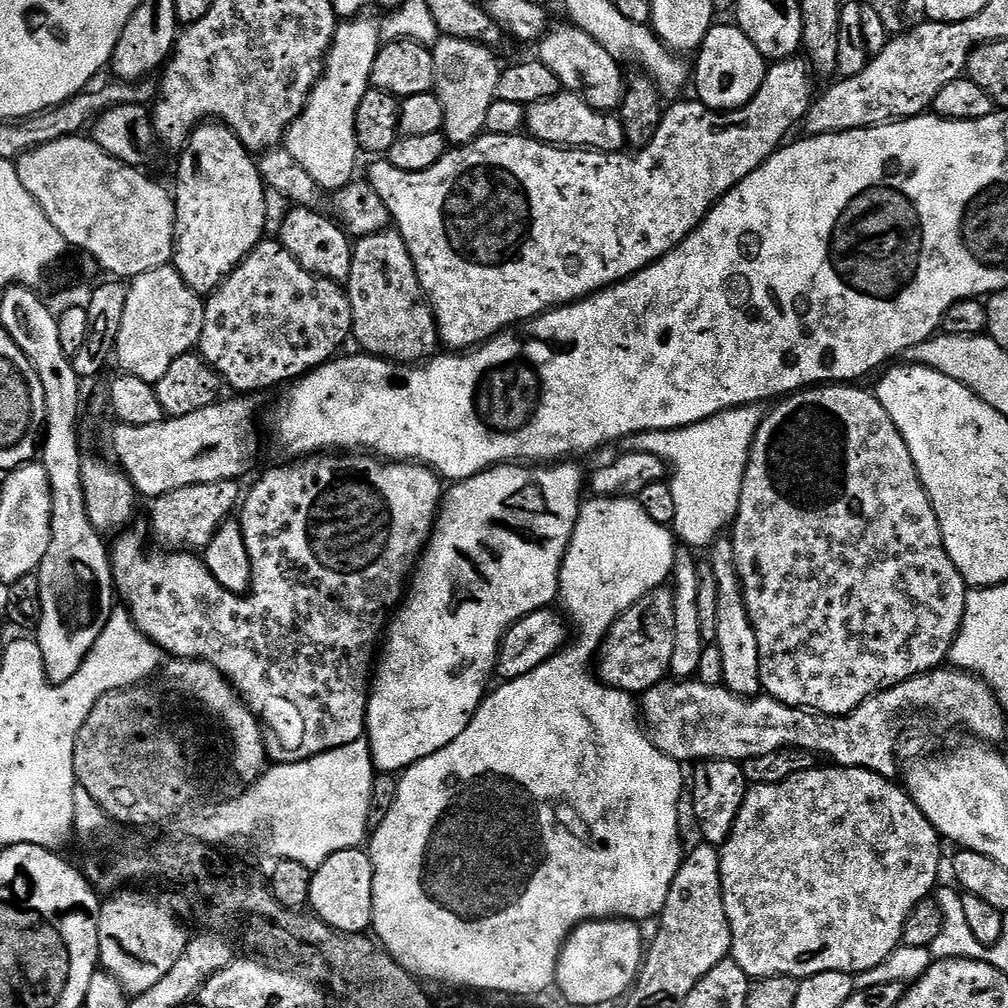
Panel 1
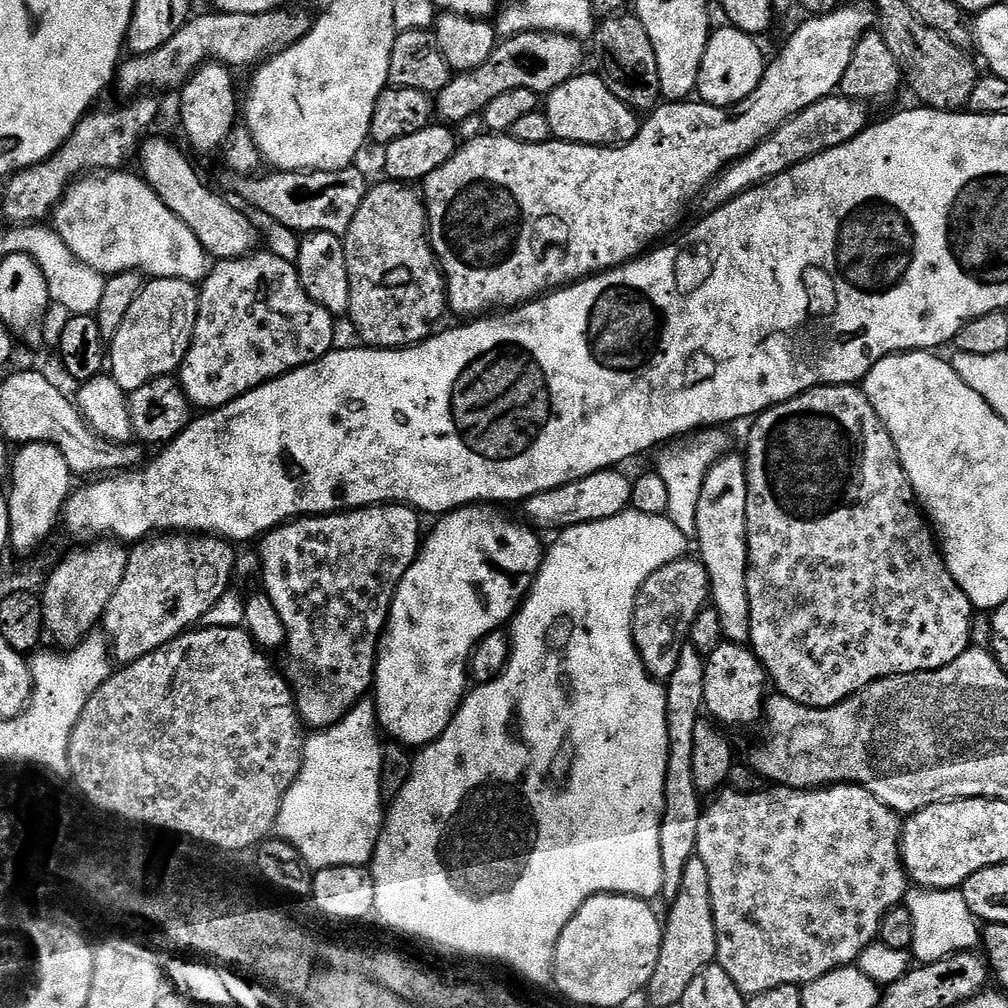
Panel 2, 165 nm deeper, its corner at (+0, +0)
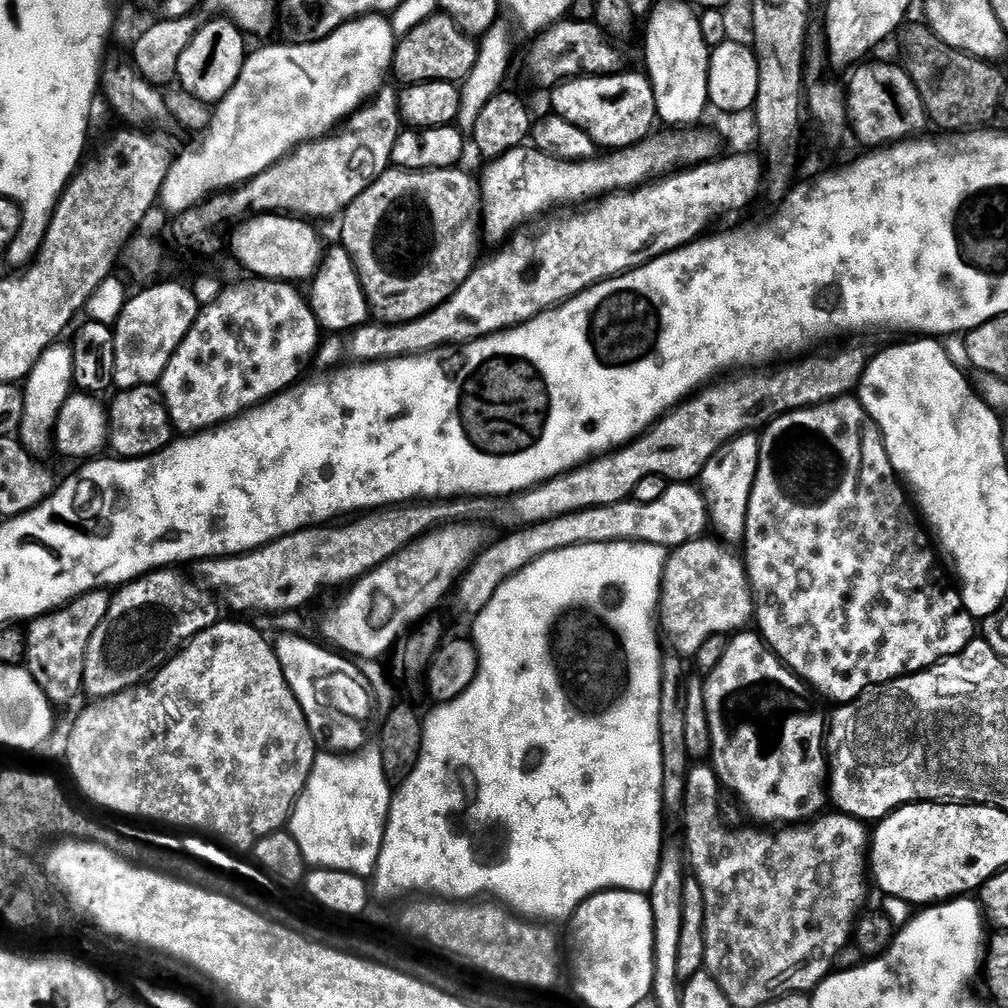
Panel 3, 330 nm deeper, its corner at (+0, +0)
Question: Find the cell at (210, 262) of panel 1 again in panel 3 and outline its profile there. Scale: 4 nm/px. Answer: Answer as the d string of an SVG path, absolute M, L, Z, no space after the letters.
M209 19L194 34L186 50L182 51L175 77L179 87L203 104L209 106L219 104L222 98L226 98L226 94L230 94L234 82L238 82L238 74L242 74L242 66L246 59L244 39L246 39L245 33L231 20Z

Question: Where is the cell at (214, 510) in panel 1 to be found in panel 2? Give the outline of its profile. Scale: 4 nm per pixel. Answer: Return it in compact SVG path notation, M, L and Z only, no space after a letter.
M156 534L151 538L145 538L135 545L133 552L127 553L127 564L122 574L122 582L118 582L118 590L114 590L114 598L110 598L110 606L104 612L102 621L102 632L110 641L110 652L121 665L132 664L138 658L158 650L164 644L170 643L178 636L183 636L185 631L193 626L199 625L200 620L220 599L224 596L224 591L228 588L228 583L232 580L232 567L236 564L236 556L232 553L233 545L229 541L221 540L211 534Z

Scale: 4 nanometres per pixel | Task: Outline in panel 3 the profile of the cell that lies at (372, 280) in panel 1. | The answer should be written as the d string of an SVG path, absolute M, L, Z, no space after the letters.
M389 167L371 186L349 208L344 209L342 221L344 225L340 228L342 247L350 254L350 258L356 267L358 278L362 282L364 297L368 300L368 307L371 315L377 321L385 324L408 324L412 320L422 318L428 312L435 308L441 308L447 300L451 298L466 282L466 278L471 274L474 261L472 261L472 210L477 209L478 202L478 184L472 181L466 173L460 172L459 167L454 168L435 168L419 172L418 170L406 170L405 168Z

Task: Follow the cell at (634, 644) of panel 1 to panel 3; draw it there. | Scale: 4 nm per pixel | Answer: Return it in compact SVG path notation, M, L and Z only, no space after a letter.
M708 539L671 549L660 582L658 624L667 647L669 644L680 658L695 657L706 638L747 629L754 616L752 586L743 559L719 539Z

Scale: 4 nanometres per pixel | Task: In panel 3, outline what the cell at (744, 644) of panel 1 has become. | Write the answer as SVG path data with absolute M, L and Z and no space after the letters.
M755 431L743 432L741 436L735 436L729 444L721 446L714 454L714 458L710 458L710 462L706 462L703 472L698 477L699 483L702 485L704 501L708 504L711 531L725 545L740 546L744 543L744 531L748 525L750 494L754 486L754 478L758 474L759 457L759 435Z

